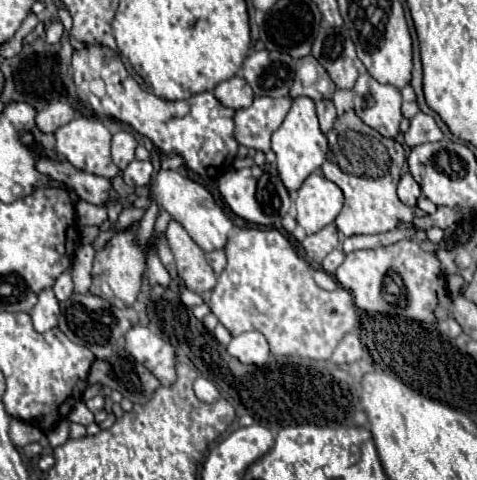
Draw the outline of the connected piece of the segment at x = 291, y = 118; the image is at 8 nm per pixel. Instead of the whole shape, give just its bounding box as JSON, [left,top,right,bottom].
[271,97,329,191]

